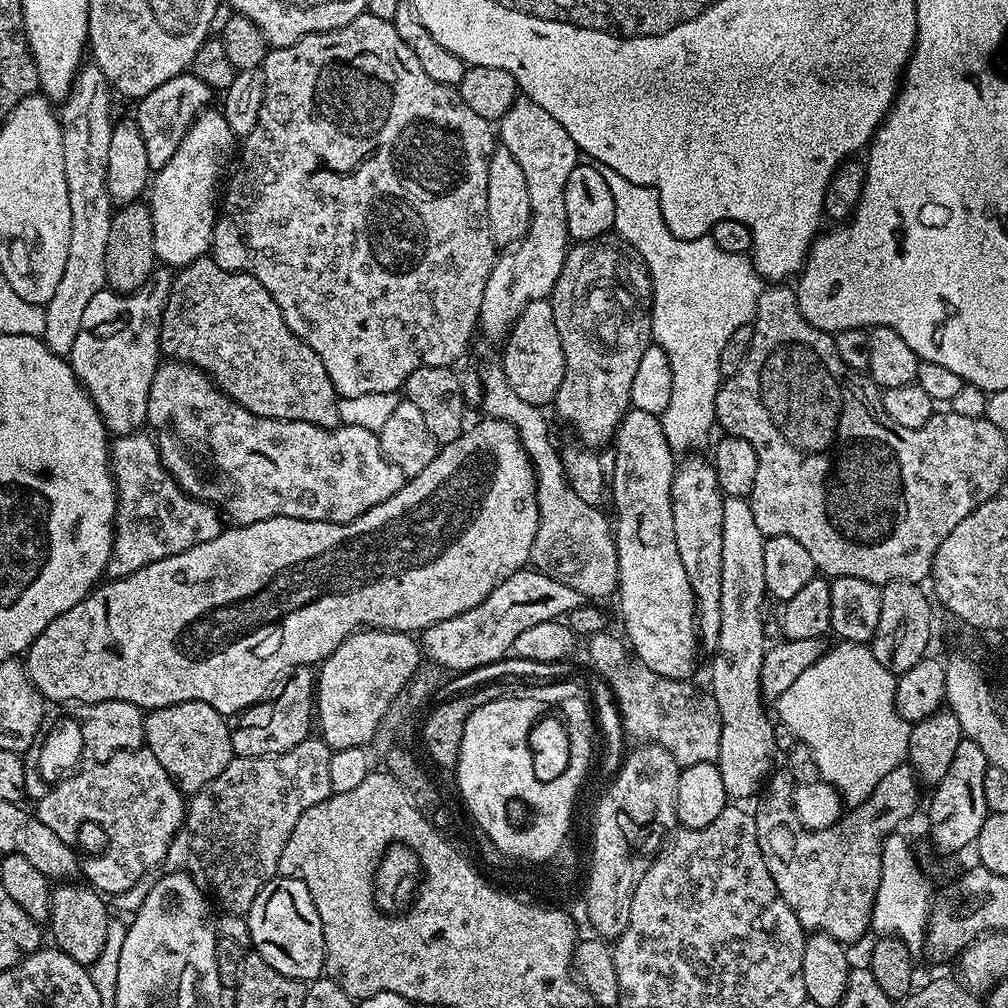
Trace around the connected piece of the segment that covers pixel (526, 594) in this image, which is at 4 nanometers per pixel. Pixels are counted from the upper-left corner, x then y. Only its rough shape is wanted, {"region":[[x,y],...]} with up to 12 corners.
{"region":[[521,570],[422,633],[452,674],[496,663],[518,634],[585,603],[547,572]]}

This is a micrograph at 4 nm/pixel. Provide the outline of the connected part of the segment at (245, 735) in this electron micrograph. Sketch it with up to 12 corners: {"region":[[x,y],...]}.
{"region":[[291,669],[277,696],[235,717],[236,756],[277,756],[309,739],[316,680]]}

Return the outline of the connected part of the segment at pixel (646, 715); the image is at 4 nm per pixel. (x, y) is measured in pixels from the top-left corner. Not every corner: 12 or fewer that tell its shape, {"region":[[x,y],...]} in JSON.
{"region":[[619,635],[589,636],[625,733],[681,769],[716,764],[722,714],[691,679],[654,674]]}

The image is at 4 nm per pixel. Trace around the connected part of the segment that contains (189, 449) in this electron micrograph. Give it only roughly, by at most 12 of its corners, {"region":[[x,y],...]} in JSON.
{"region":[[164,362],[146,424],[236,526],[348,524],[406,479],[378,446],[250,414]]}

